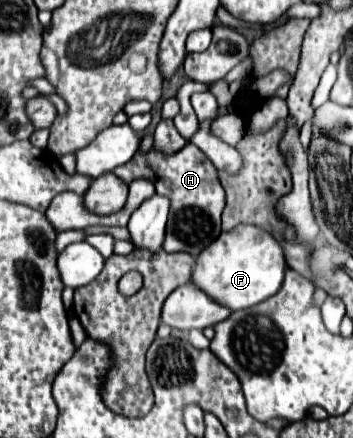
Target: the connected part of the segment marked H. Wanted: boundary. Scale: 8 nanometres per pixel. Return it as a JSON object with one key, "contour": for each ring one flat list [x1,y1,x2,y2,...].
{"contour":[[188,142,182,150,174,154,164,154,154,148,148,152,136,152,126,166,118,166,114,174,130,184,136,178,148,178,154,182,156,192,170,200,170,216,166,226,166,252,188,252,198,256,208,244,212,244,220,236,220,214,224,210,224,188,218,180,218,170,214,164,198,150,192,142]]}

